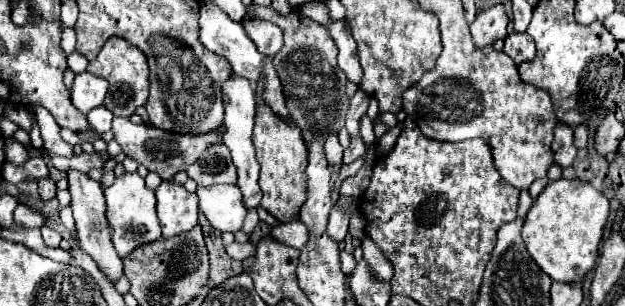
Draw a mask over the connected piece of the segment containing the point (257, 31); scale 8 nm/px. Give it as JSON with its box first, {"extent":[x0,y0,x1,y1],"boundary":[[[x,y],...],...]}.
{"extent":[243,18,283,56],"boundary":[[[253,18],[253,20],[245,20],[243,26],[245,26],[249,38],[253,38],[257,48],[261,50],[261,54],[273,56],[273,54],[277,54],[281,50],[281,46],[283,46],[283,30],[277,24]]]}

